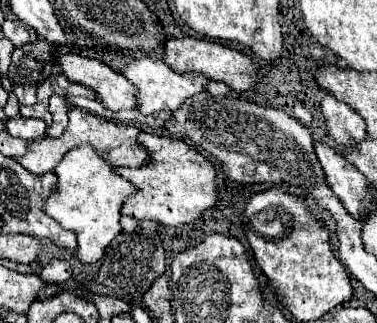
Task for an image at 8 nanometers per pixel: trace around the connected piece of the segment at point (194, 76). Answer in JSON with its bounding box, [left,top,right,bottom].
[123,58,207,112]

